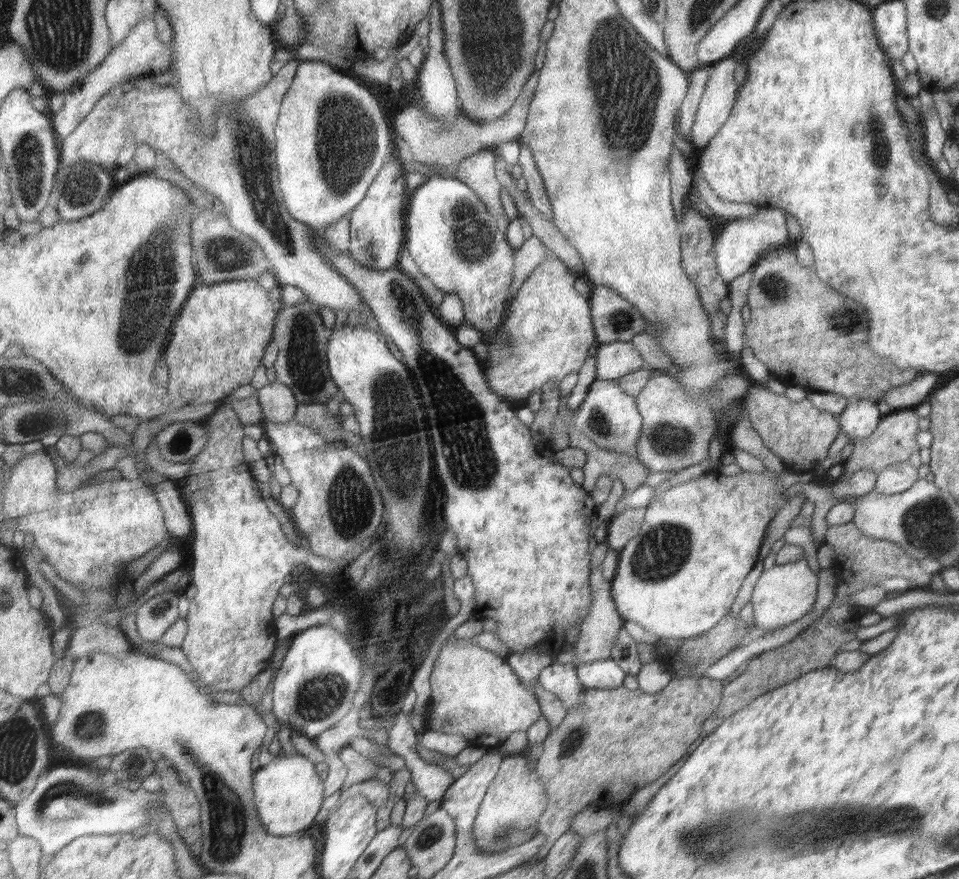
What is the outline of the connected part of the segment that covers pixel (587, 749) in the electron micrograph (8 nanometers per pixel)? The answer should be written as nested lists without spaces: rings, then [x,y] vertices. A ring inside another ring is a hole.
[[[704,676],[673,678],[661,692],[654,695],[624,686],[609,690],[586,690],[580,708],[568,710],[560,726],[552,730],[545,742],[546,752],[538,762],[537,770],[550,794],[550,805],[540,821],[539,830],[547,836],[548,843],[544,845],[539,858],[547,858],[555,843],[570,831],[584,807],[590,805],[592,808],[601,808],[611,802],[625,803],[639,789],[676,764],[688,752],[692,742],[702,734],[704,721],[718,708],[724,690],[723,680]]]

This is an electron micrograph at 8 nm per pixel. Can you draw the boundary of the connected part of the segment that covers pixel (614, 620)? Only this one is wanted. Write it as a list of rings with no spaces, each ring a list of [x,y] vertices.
[[[603,565],[592,569],[590,573],[590,589],[592,589],[592,608],[588,612],[588,616],[584,616],[584,620],[580,622],[580,634],[578,642],[573,644],[569,650],[560,652],[555,657],[555,662],[560,664],[580,664],[589,663],[598,659],[608,659],[610,648],[616,644],[618,640],[618,632],[624,627],[625,619],[620,616],[614,602],[611,583],[602,576]]]

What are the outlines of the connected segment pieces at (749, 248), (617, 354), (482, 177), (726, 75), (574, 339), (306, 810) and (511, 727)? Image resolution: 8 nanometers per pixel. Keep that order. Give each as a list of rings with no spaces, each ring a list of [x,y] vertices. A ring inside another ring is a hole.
[[[759,207],[754,216],[728,219],[728,222],[724,222],[718,228],[714,241],[714,258],[720,276],[727,283],[744,274],[748,269],[752,269],[758,259],[770,250],[793,244],[788,236],[785,216],[785,213],[776,207]]]
[[[622,341],[600,344],[597,360],[598,380],[618,380],[633,370],[642,367],[640,354]]]
[[[489,149],[479,151],[468,157],[462,165],[458,176],[480,194],[493,216],[508,217],[506,206],[502,202],[504,185],[498,178],[498,155]]]
[[[730,55],[710,65],[711,74],[689,138],[696,149],[705,147],[730,118],[740,92],[740,85],[734,79],[740,62],[744,60]]]
[[[554,251],[548,253],[546,260],[532,273],[524,283],[517,297],[511,301],[508,317],[502,323],[500,333],[494,341],[488,343],[489,358],[485,364],[485,372],[491,387],[509,402],[520,402],[534,394],[534,390],[542,389],[550,382],[562,382],[566,376],[580,372],[588,357],[588,350],[597,342],[595,325],[591,317],[591,301],[580,295],[576,282],[579,274],[564,262]]]
[[[280,754],[270,764],[260,767],[256,773],[255,791],[260,816],[268,830],[276,836],[291,837],[296,833],[307,833],[315,825],[316,818],[326,802],[326,784],[316,770],[316,764],[304,754]]]
[[[454,633],[435,661],[431,687],[427,730],[466,735],[475,746],[497,748],[514,732],[528,732],[542,718],[540,698],[522,681],[508,658]]]

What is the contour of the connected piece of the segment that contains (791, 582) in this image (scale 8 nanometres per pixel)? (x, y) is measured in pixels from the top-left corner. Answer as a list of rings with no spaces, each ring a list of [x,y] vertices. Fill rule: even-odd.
[[[806,559],[775,565],[768,570],[762,570],[751,598],[755,624],[761,633],[771,633],[794,620],[800,620],[810,612],[816,600],[818,589],[818,574],[814,564]]]

